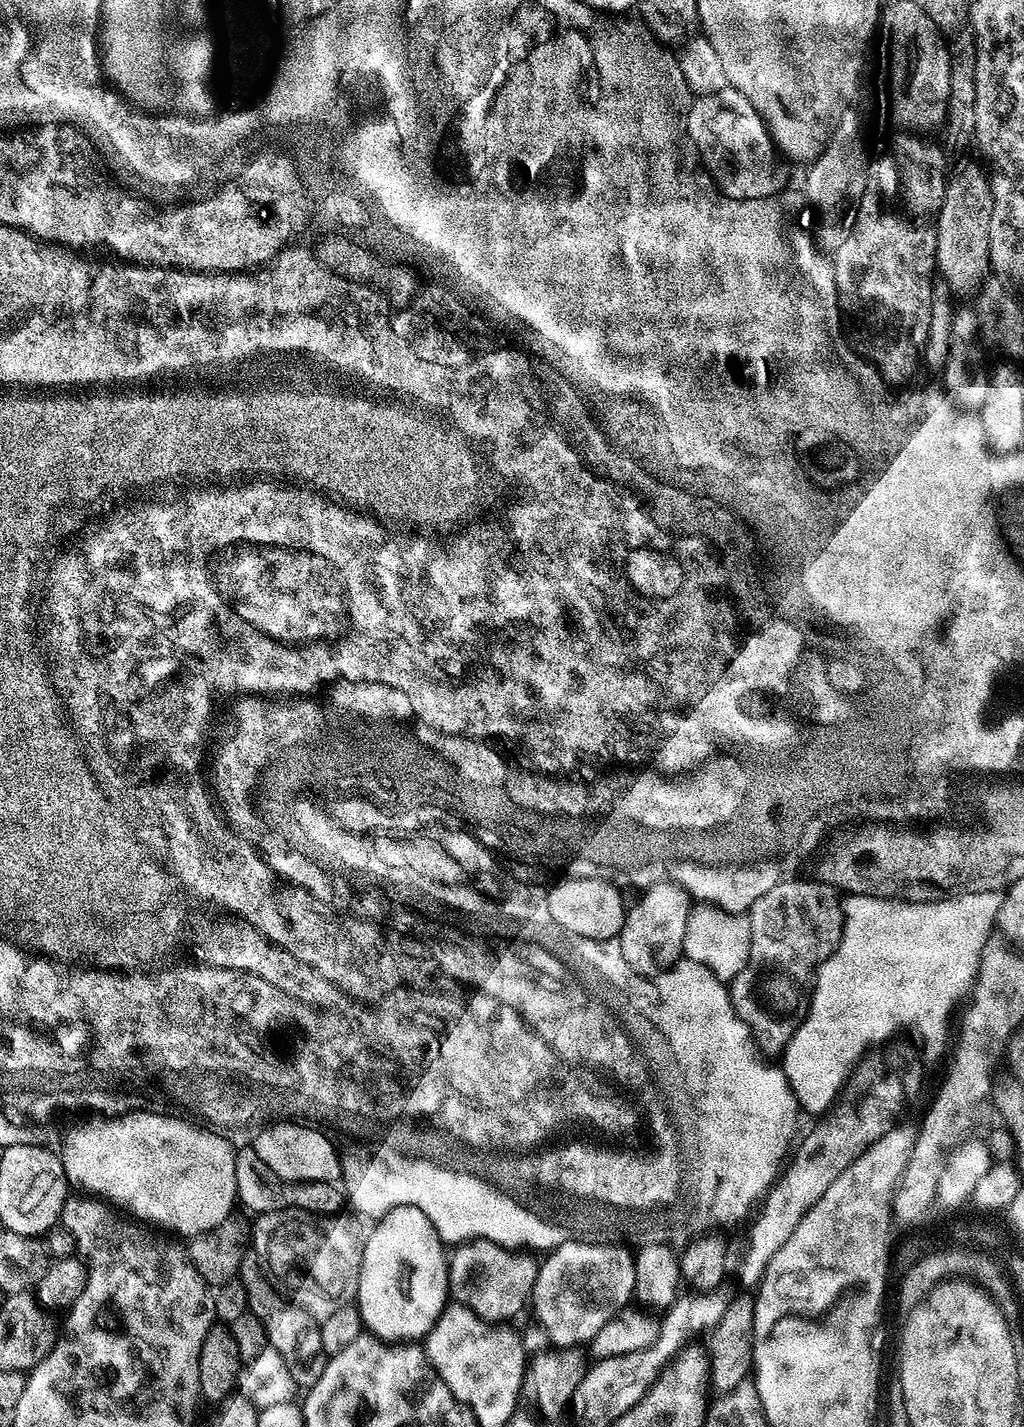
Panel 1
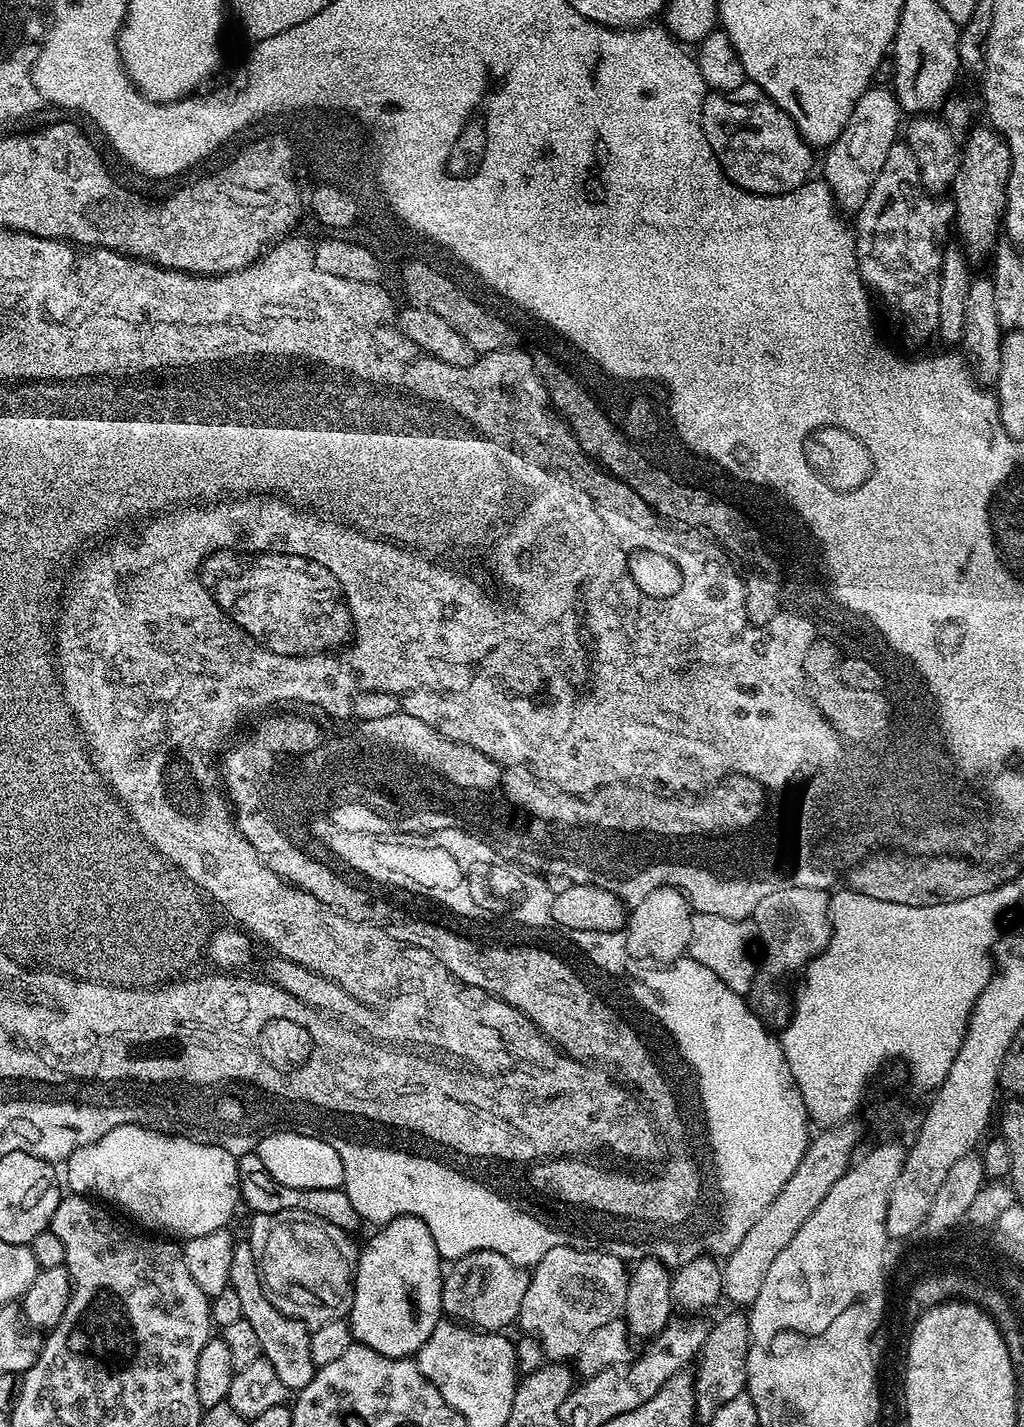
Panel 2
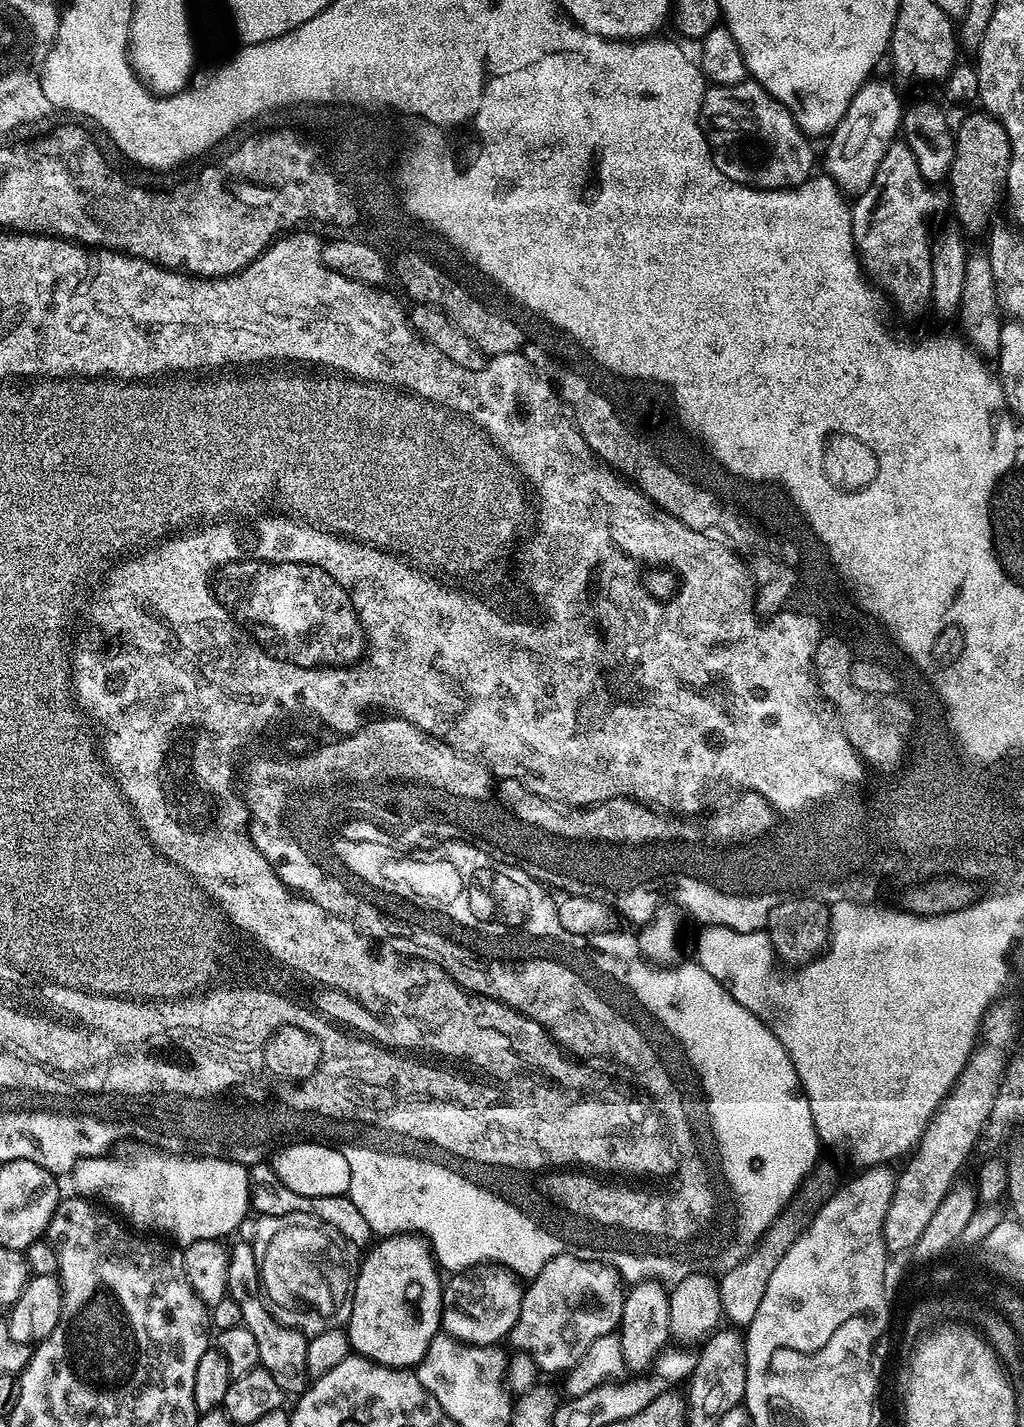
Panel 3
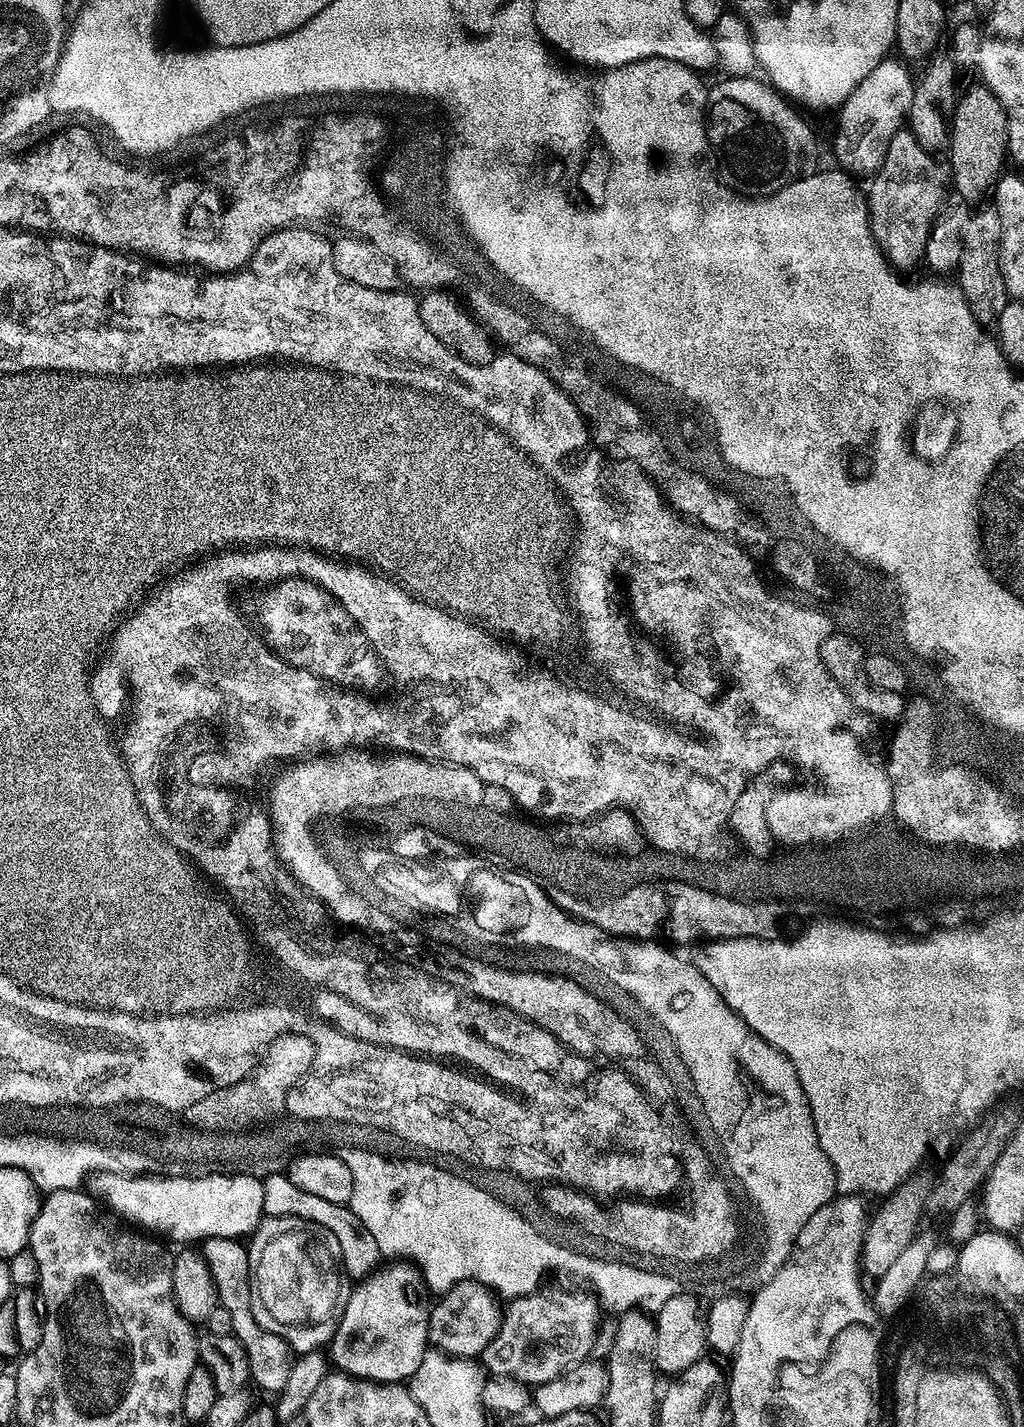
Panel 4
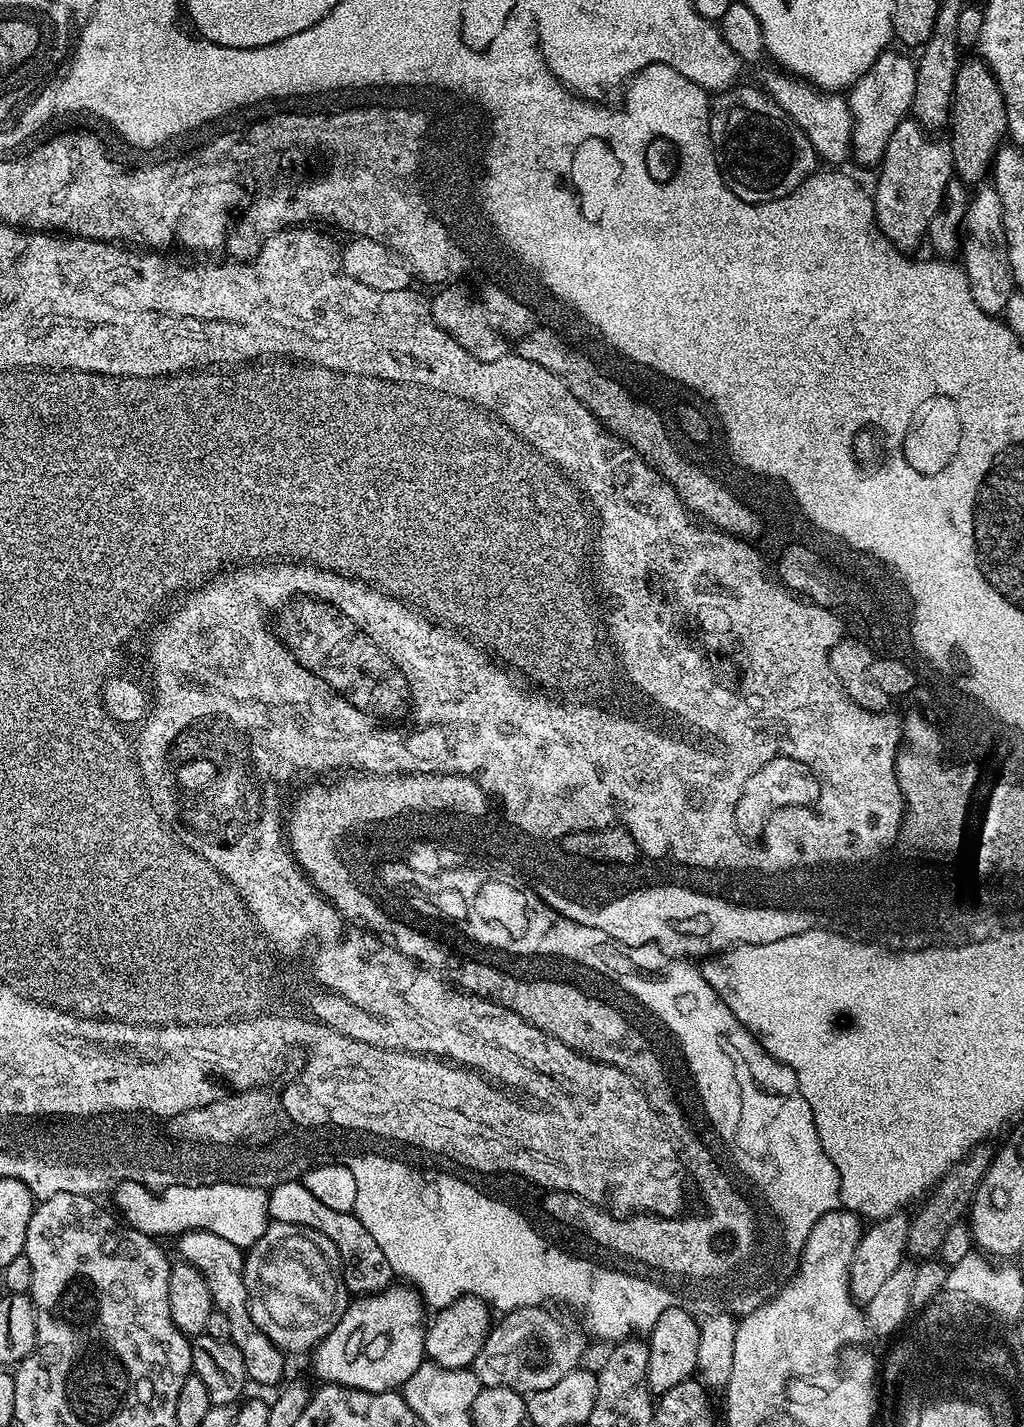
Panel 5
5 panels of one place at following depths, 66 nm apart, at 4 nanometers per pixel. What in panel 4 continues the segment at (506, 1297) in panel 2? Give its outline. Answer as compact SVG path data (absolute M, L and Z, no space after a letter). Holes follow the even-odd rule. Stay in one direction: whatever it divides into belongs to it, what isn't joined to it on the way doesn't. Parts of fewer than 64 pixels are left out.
M459 1280L437 1300L440 1301L431 1305L428 1314L429 1345L449 1356L479 1357L500 1329L502 1304L497 1293L476 1280Z

